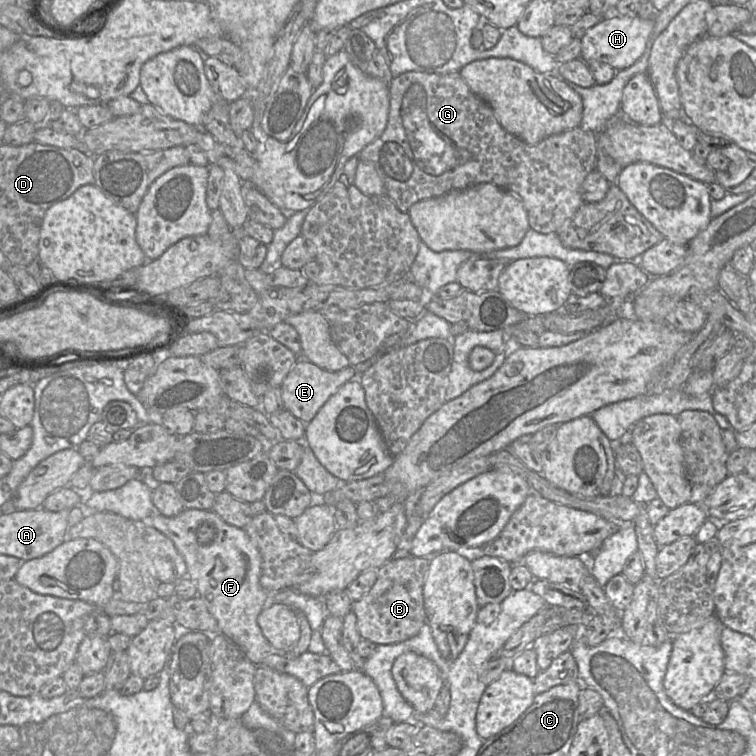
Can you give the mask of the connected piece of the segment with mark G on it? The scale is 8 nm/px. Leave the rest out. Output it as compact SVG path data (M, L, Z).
M406 72L395 76L389 83L390 107L388 121L383 133L373 142L365 146L359 153L362 160L370 161L376 168L379 176L385 185L387 195L401 212L409 211L409 208L416 202L440 197L448 192L467 189L483 183L494 184L504 190L512 192L521 199L527 211L529 226L540 233L557 232L564 225L568 224L584 203L581 196L581 186L586 176L595 170L597 160L597 134L593 131L584 131L580 127L564 131L546 137L536 145L528 145L518 137L507 132L495 117L490 105L476 96L461 77L459 72L448 74L428 74L423 72Z

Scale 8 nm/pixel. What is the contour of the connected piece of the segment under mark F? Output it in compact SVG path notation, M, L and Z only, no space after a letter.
M154 507L148 523L173 541L186 562L187 577L196 585L197 596L205 600L209 612L216 619L220 634L233 641L256 667L266 656L278 651L267 641L257 623L269 592L260 585L261 555L243 528L226 523L213 510L199 509L184 509L176 517L165 517Z

